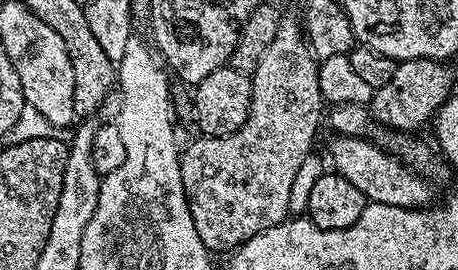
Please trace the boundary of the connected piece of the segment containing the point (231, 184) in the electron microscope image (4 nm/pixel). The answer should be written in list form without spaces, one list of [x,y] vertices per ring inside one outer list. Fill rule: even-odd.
[[[282,16],[275,40],[271,42],[271,47],[267,47],[263,59],[259,59],[251,74],[251,111],[246,123],[231,135],[198,136],[186,150],[182,150],[180,175],[185,198],[195,229],[211,253],[231,253],[247,239],[254,238],[268,227],[277,226],[290,216],[291,186],[295,174],[304,159],[312,154],[319,121],[323,119],[325,101],[319,87],[318,64],[317,58],[309,50],[300,20],[296,16]]]

